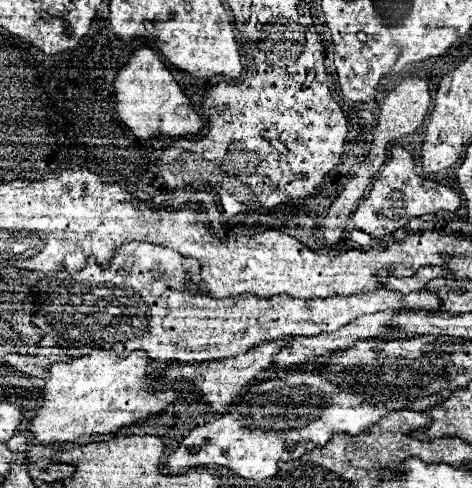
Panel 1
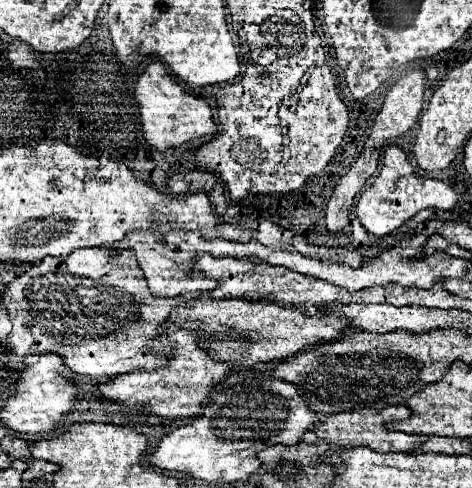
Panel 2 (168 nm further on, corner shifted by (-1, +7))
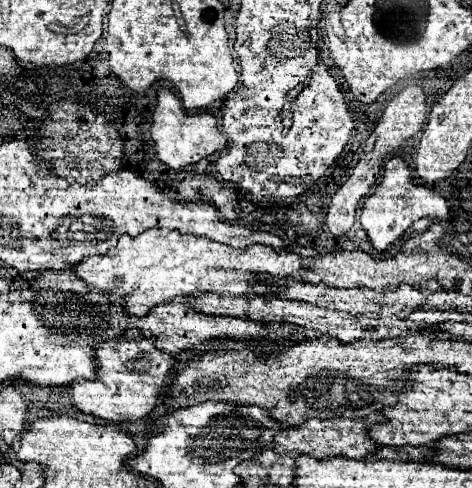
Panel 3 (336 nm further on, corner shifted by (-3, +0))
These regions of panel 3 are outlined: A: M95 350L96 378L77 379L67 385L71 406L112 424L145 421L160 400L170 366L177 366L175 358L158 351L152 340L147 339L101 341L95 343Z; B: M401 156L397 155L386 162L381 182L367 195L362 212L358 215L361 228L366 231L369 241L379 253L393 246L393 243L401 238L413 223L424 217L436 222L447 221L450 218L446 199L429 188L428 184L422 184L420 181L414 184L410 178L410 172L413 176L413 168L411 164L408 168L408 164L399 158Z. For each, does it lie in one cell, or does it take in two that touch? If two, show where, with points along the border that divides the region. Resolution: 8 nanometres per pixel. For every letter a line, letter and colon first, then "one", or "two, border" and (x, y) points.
A: one
B: one

